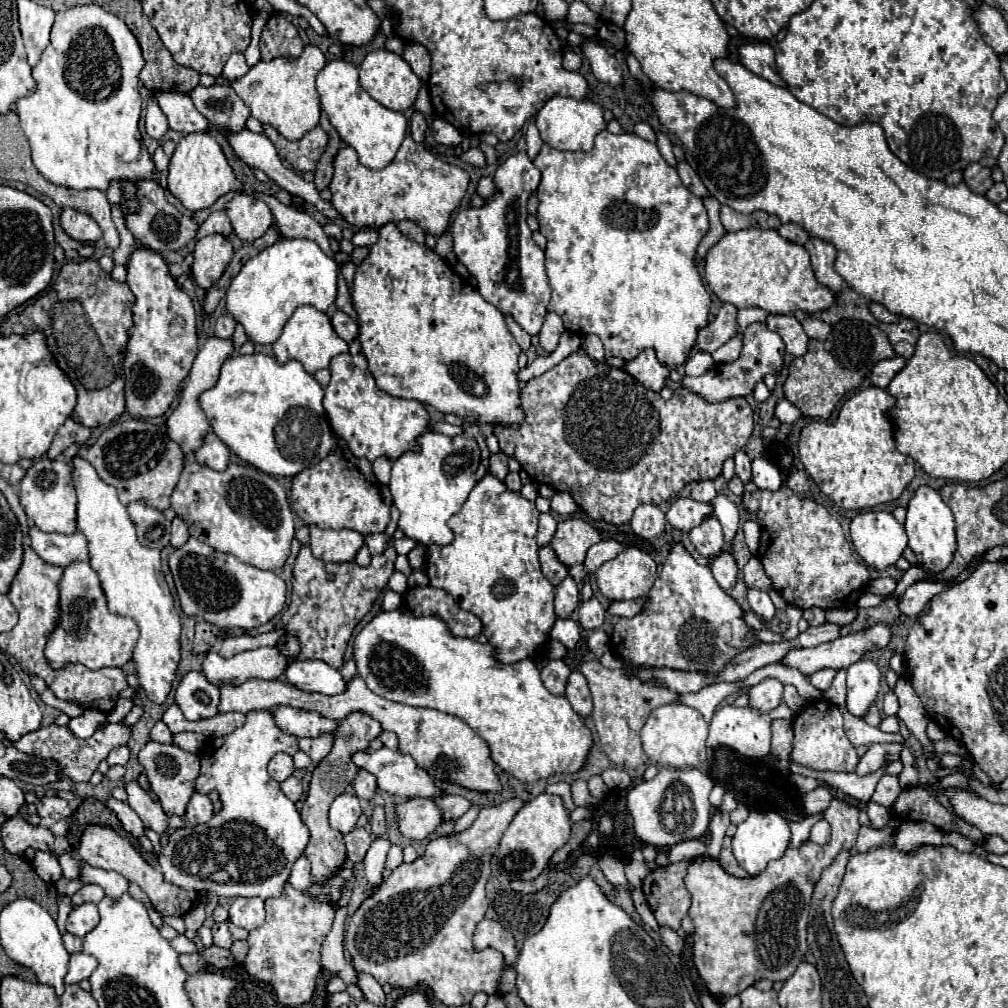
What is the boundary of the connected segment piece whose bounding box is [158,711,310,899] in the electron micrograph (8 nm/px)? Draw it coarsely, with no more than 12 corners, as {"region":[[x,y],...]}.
{"region":[[272,711],[210,741],[216,823],[168,835],[166,881],[280,897],[310,831],[270,779],[298,739]]}

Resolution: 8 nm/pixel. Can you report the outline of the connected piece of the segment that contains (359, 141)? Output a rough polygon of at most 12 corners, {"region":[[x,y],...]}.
{"region":[[330,61],[316,77],[322,109],[364,167],[390,165],[408,121]]}

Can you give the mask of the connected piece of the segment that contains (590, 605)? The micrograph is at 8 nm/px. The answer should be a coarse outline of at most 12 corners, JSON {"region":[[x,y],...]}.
{"region":[[596,597],[580,603],[580,627],[594,631],[604,623]]}

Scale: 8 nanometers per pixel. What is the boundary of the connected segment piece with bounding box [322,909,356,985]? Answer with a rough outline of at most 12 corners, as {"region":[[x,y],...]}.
{"region":[[336,909],[332,931],[322,945],[322,965],[346,985],[356,971],[342,949],[346,909]]}

